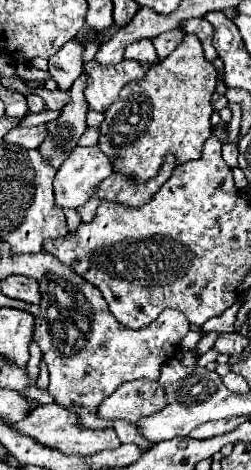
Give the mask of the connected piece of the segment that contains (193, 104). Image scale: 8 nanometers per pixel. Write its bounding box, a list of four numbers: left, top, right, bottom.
[97,34,217,184]

